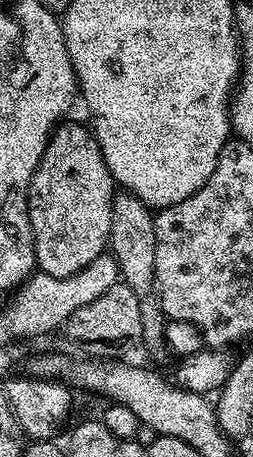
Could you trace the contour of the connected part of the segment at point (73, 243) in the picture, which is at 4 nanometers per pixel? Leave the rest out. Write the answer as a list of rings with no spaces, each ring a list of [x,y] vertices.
[[[62,123],[52,132],[28,188],[28,218],[39,272],[70,277],[109,248],[114,182],[89,126]]]

